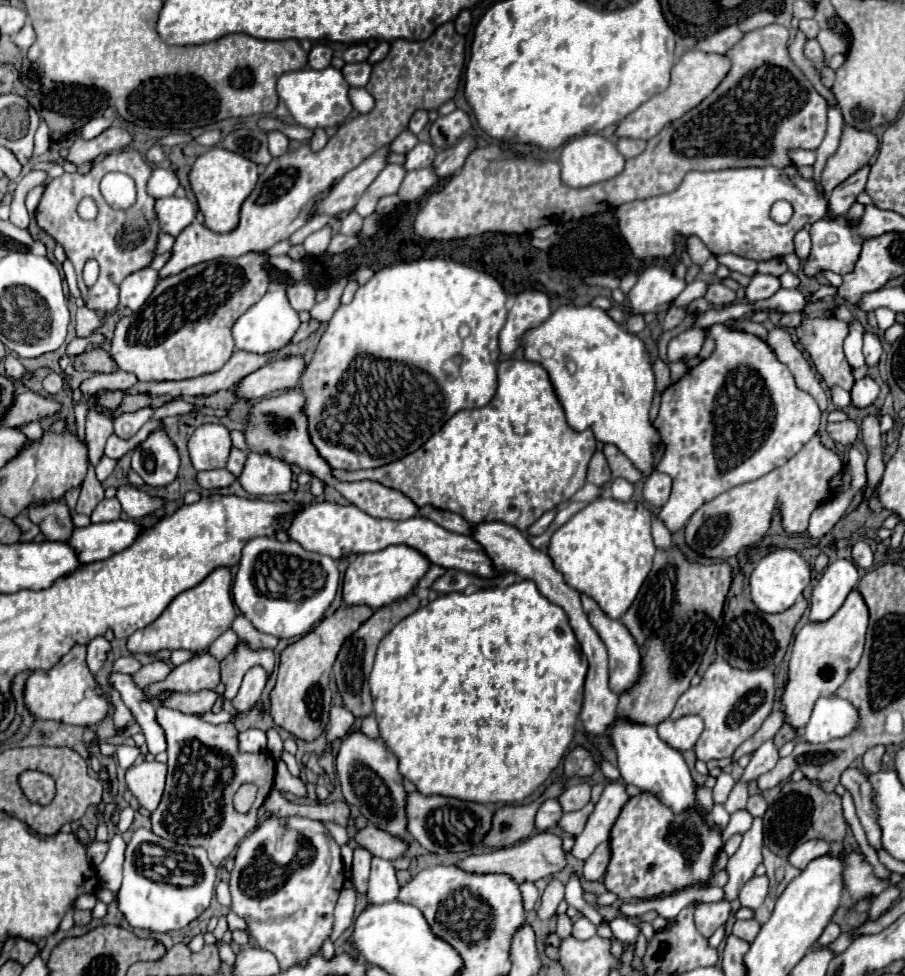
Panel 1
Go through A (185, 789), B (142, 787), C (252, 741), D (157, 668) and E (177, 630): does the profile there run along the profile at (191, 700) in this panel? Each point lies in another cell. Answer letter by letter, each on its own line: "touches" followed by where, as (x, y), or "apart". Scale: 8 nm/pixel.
A: touches (178, 710)
B: apart
C: apart
D: apart
E: apart

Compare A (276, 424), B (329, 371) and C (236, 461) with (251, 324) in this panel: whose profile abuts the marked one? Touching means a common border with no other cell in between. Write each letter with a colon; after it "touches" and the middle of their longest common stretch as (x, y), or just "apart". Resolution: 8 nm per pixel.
A: apart
B: apart
C: apart

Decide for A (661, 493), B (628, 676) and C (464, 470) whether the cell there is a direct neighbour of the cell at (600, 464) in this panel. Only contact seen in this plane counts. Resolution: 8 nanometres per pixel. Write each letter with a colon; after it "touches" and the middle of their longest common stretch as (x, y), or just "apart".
A: apart
B: apart
C: touches (587, 466)

